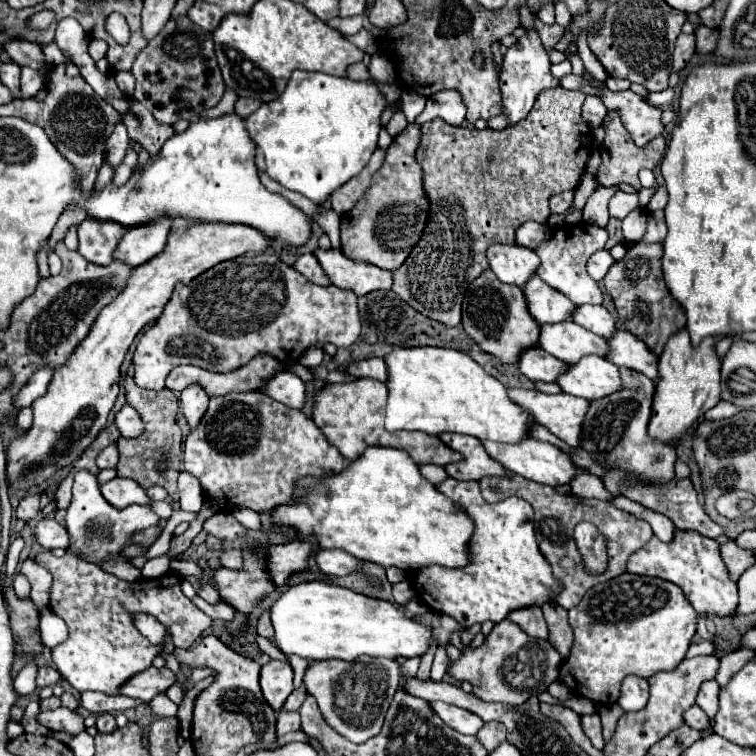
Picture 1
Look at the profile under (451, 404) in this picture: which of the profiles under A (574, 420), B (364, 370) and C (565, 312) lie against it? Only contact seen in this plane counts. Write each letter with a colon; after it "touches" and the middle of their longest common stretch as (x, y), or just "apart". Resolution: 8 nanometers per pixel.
A: touches (520, 406)
B: touches (387, 370)
C: apart

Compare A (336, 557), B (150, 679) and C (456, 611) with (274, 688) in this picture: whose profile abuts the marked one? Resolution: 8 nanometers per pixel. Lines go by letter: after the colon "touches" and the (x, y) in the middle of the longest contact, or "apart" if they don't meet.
A: apart
B: apart
C: apart

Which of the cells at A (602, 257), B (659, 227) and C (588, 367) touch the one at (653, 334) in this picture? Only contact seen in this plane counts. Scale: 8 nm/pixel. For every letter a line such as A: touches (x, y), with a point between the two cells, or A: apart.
A: touches (607, 271)
B: touches (651, 242)
C: apart

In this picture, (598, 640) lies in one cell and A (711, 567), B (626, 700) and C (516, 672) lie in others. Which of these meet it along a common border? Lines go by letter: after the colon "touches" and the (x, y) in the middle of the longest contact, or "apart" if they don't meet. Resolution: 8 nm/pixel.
A: touches (669, 582)
B: touches (628, 676)
C: touches (559, 669)

